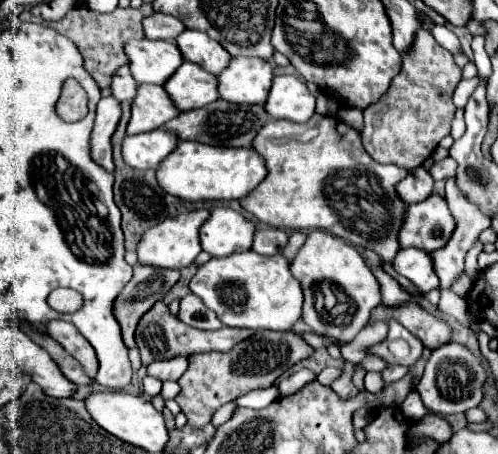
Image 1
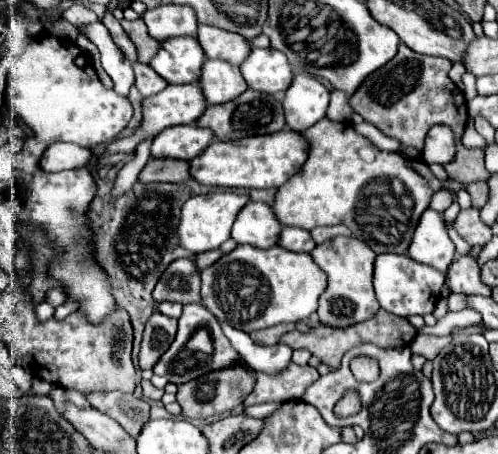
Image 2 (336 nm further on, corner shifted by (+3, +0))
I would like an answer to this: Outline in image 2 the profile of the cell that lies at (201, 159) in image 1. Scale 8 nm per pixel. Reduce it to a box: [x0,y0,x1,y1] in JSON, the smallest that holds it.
[190,131,308,189]

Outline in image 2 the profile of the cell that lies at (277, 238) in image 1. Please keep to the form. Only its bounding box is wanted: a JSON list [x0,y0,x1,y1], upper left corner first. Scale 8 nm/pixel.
[278,227,314,251]

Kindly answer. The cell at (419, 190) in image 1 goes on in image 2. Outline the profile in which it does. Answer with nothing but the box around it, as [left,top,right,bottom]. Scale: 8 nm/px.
[430,191,452,213]

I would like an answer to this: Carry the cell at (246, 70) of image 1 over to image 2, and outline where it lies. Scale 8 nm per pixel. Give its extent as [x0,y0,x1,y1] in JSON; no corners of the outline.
[240,47,294,95]

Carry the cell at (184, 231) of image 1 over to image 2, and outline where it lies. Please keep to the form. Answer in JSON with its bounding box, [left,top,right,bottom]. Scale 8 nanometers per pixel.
[178,189,248,255]

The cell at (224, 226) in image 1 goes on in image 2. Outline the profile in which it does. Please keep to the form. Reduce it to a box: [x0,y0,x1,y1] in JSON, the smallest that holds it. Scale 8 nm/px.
[232,201,282,249]

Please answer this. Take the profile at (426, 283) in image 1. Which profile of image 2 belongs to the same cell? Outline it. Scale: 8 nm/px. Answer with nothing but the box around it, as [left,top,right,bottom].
[408,209,454,271]

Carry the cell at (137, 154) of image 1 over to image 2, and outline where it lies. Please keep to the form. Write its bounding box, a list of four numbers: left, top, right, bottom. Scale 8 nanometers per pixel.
[150,125,212,161]

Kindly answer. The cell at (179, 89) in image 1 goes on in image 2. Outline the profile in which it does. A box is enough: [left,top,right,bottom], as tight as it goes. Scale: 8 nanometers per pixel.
[200,59,248,105]

